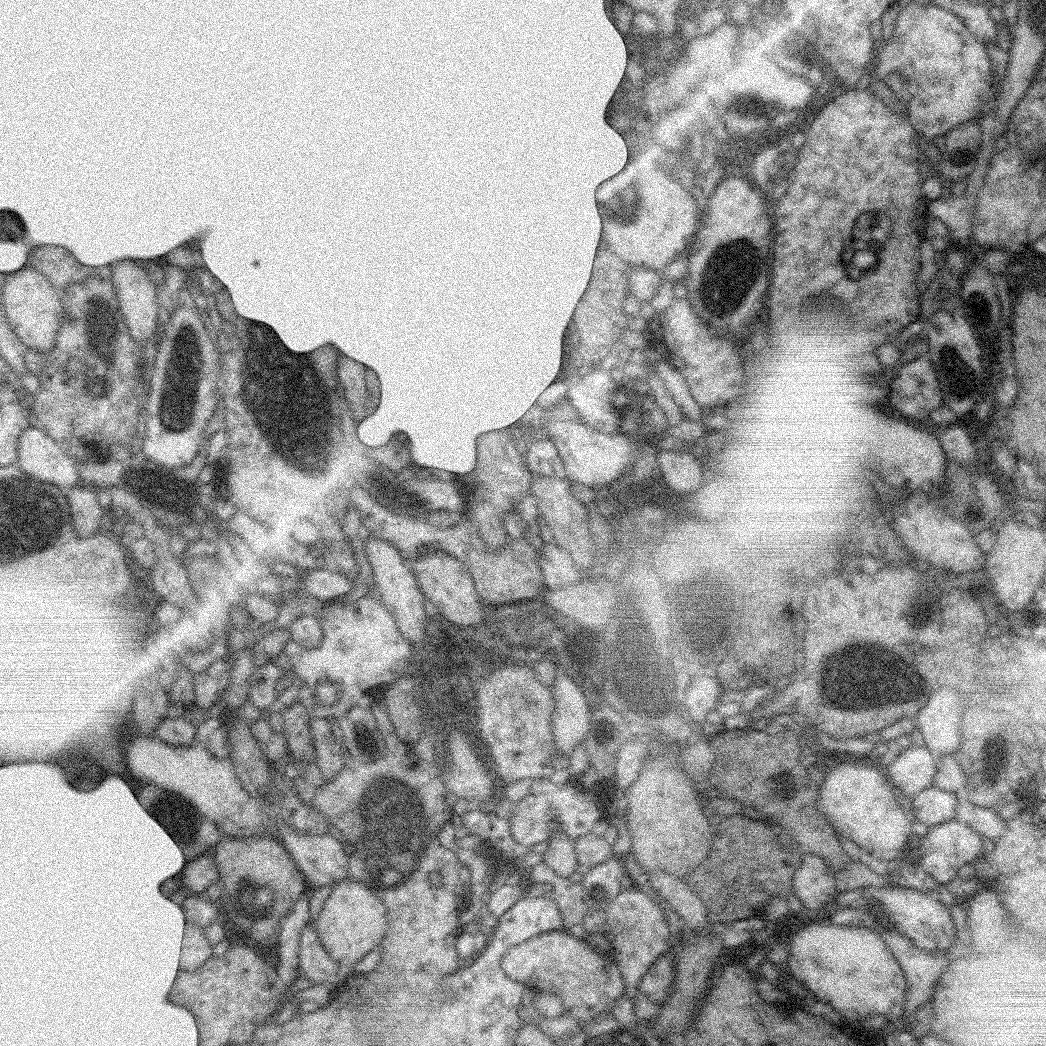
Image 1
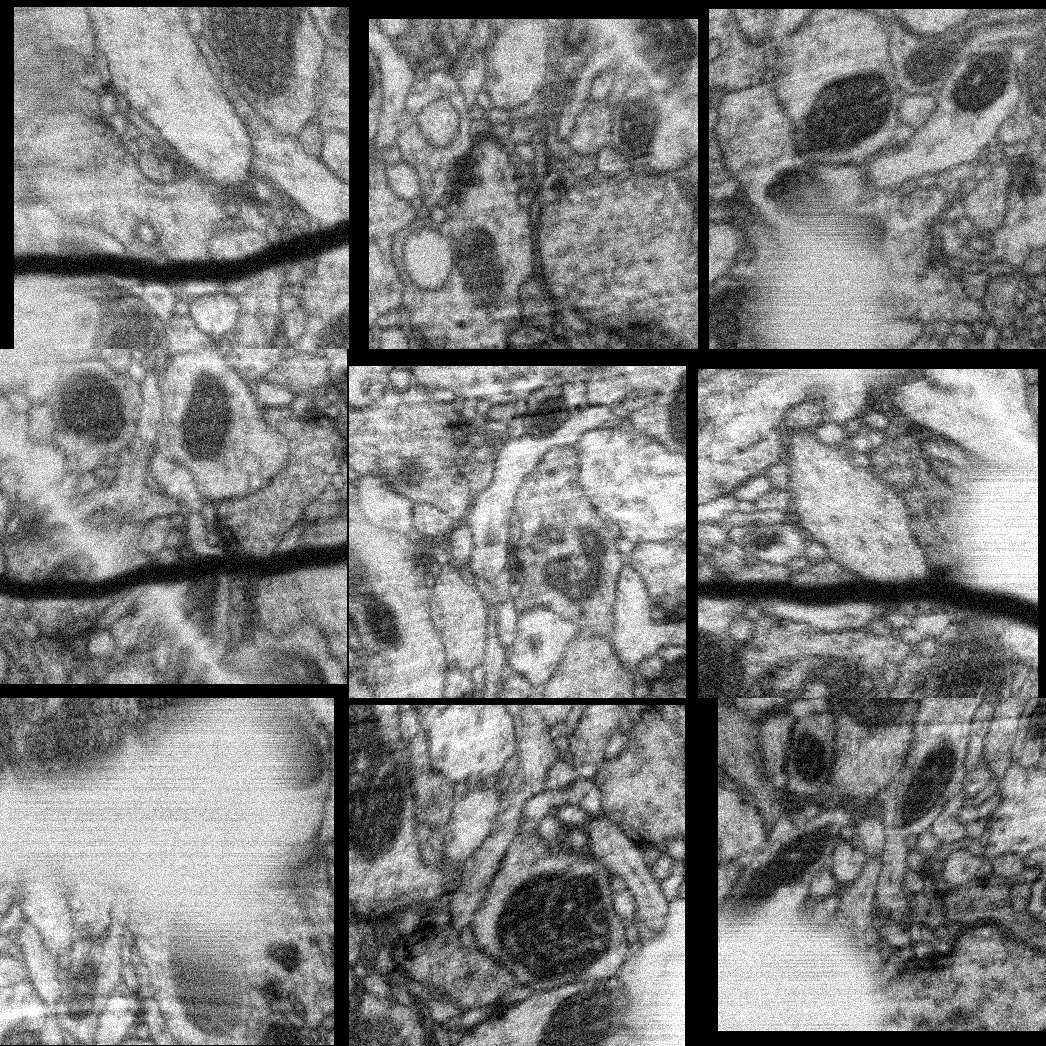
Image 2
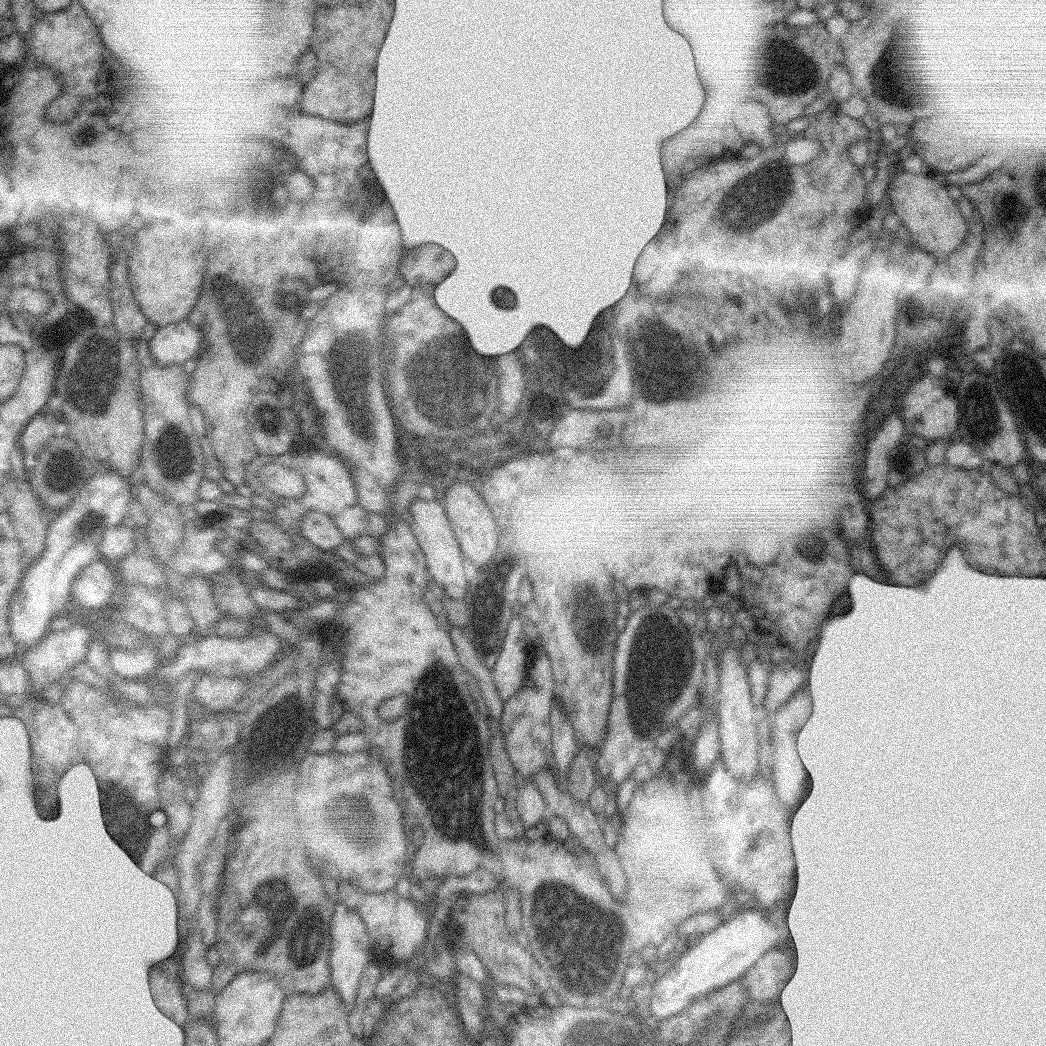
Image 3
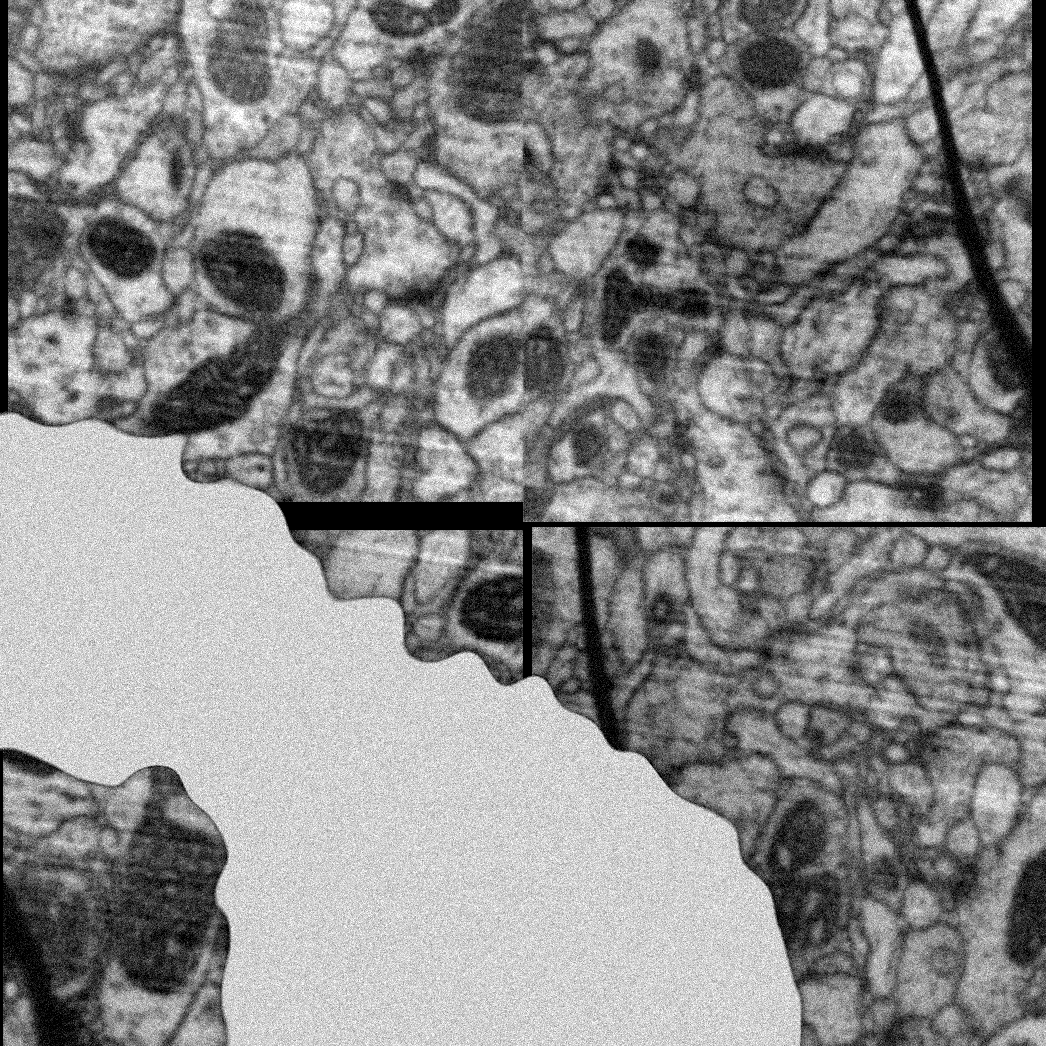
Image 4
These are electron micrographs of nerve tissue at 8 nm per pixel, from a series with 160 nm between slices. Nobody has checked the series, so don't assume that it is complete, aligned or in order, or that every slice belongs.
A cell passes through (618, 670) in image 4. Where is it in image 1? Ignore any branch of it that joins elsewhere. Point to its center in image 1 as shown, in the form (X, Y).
(416, 497)

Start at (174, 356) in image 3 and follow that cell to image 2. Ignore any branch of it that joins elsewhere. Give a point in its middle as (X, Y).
(216, 316)

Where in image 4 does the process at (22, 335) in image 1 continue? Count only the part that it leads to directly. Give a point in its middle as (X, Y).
(831, 1003)

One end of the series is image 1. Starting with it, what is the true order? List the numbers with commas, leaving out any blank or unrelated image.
1, 3, 2, 4

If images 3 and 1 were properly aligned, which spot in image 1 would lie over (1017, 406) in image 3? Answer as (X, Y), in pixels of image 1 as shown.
(982, 348)

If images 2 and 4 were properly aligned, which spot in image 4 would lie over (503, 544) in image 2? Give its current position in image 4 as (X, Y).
(868, 889)

